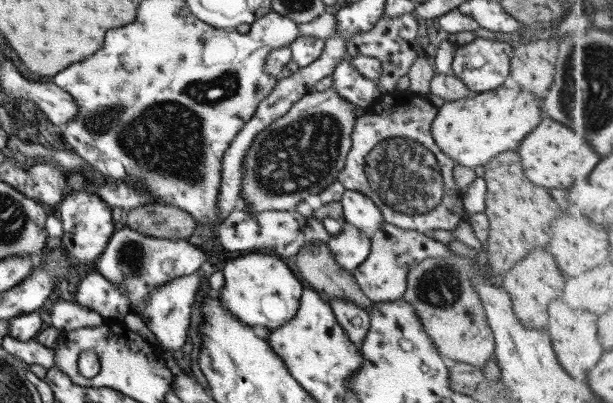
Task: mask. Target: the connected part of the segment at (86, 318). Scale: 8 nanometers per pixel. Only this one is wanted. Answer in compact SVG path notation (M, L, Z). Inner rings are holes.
M61 298L54 300L47 311L51 325L59 330L92 328L107 322L97 312Z

